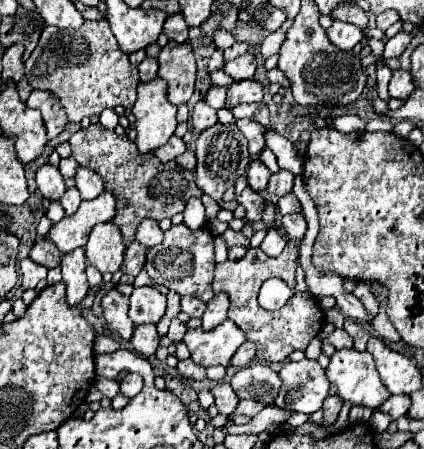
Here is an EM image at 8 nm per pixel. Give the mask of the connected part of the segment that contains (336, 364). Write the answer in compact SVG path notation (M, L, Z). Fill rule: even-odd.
M356 349L338 351L326 369L326 375L344 403L376 409L390 397L390 391L380 381L370 353Z

